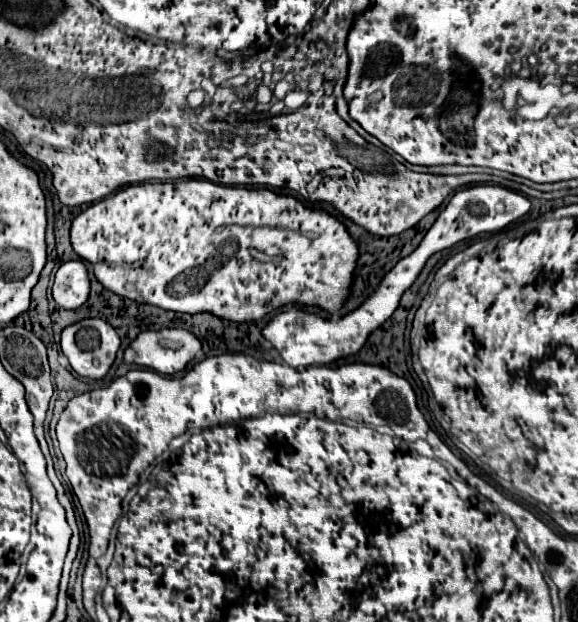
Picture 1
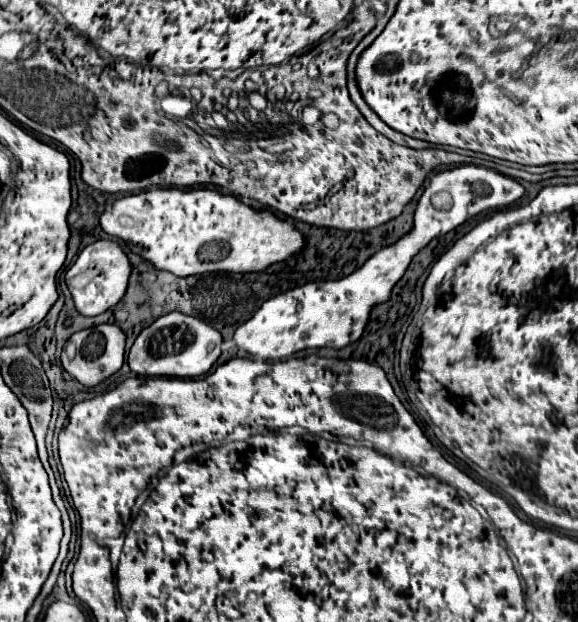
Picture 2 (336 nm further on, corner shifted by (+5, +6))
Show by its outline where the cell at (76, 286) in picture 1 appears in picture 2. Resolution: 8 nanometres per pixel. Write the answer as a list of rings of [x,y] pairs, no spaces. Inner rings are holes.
[[[98,240],[86,246],[74,266],[66,272],[66,284],[74,298],[76,310],[84,316],[98,316],[110,308],[114,308],[126,294],[128,278],[132,272],[132,262],[124,250],[124,246],[116,240]]]

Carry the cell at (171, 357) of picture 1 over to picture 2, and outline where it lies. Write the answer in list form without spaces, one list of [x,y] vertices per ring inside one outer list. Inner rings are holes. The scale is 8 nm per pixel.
[[[170,312],[160,316],[154,324],[144,328],[136,338],[128,364],[140,376],[172,376],[172,378],[198,378],[210,372],[222,354],[222,334],[196,316]]]

